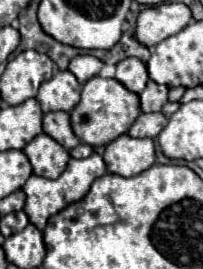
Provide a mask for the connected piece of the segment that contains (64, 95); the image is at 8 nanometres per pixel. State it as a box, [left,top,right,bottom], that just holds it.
[37,70,81,112]

